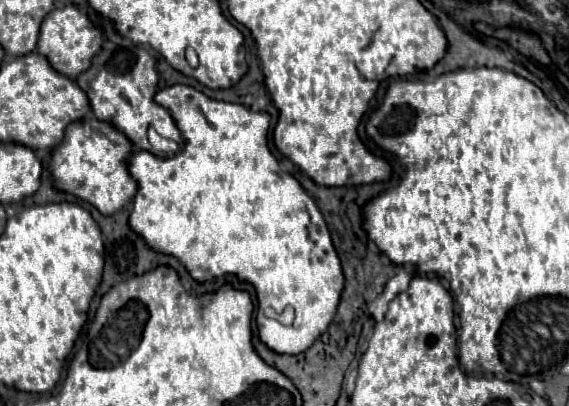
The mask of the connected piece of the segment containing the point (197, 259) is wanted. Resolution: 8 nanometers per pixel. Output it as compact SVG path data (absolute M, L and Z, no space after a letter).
M190 85L166 87L166 89L158 91L154 99L156 99L158 105L166 107L172 113L172 117L176 119L176 125L184 133L184 147L178 153L174 153L172 157L160 157L160 155L154 155L150 151L136 151L128 159L128 165L130 165L128 169L130 169L132 177L140 183L140 189L138 189L136 197L134 197L134 209L130 213L130 227L136 233L140 233L152 249L178 257L196 281L212 281L212 279L216 279L220 275L226 275L226 273L236 273L238 279L250 281L256 287L256 293L258 293L260 311L258 311L258 321L256 323L258 323L260 339L276 353L296 355L296 353L306 351L328 329L328 325L330 325L330 321L332 321L332 317L336 313L336 307L338 307L338 301L340 301L340 293L342 293L342 287L344 287L344 273L342 273L342 265L340 265L338 253L336 253L336 249L332 245L332 237L330 237L328 225L326 225L316 201L302 189L302 185L292 175L282 173L278 159L268 149L270 115L268 113L254 113L254 111L250 111L244 105L238 105L238 103L226 103L226 101L210 99L210 97L206 97L204 93L196 91Z

